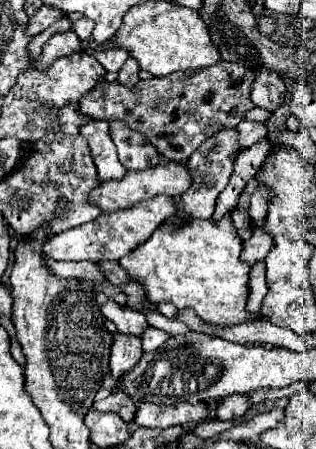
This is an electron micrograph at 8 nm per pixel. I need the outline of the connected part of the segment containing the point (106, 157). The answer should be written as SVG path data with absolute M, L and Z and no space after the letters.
M89 121L81 127L81 135L91 147L91 157L97 167L99 181L113 181L121 179L125 175L125 167L117 159L115 145L109 135L109 123L107 121Z

